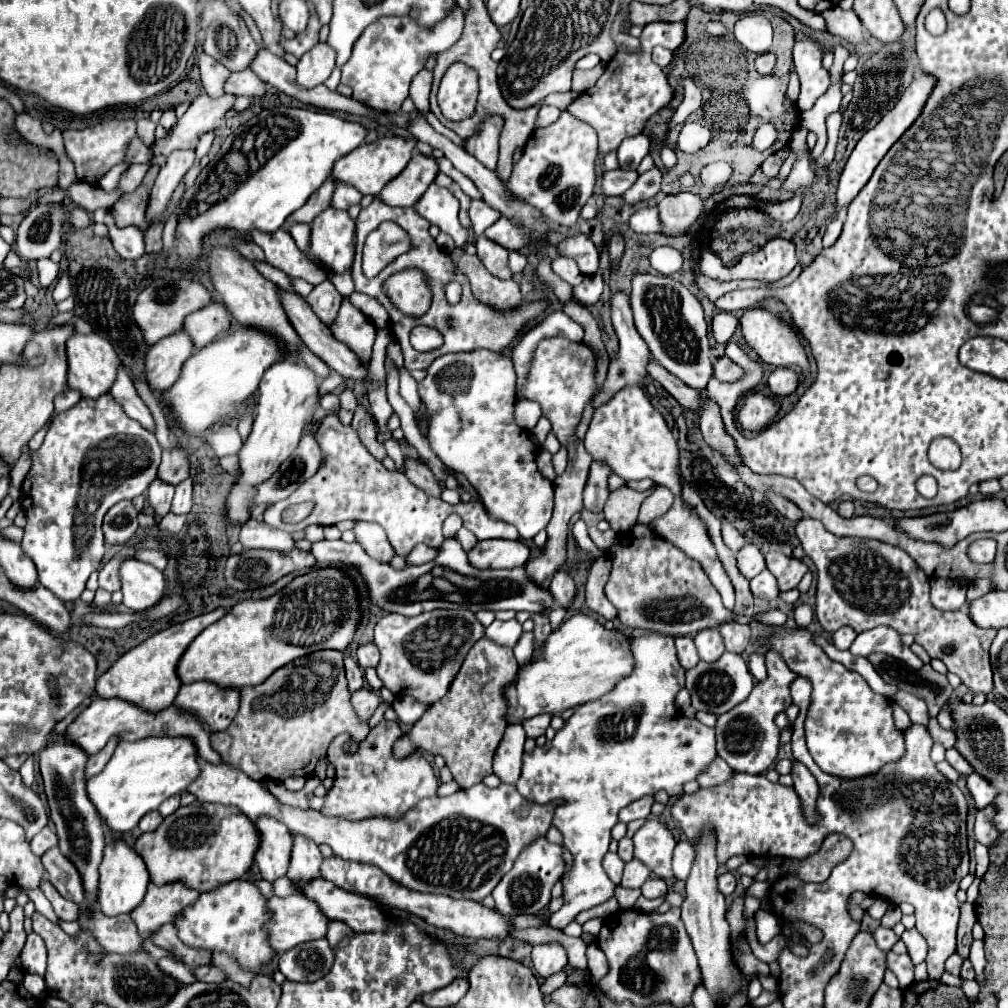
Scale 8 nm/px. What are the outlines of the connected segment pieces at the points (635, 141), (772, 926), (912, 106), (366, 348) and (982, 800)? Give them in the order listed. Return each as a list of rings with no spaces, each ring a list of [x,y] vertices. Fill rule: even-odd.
[[[646,133],[628,137],[620,145],[620,155],[618,155],[620,169],[636,169],[640,161],[648,155],[648,151],[650,151],[650,137]]]
[[[758,909],[755,913],[756,922],[756,937],[758,937],[758,943],[760,945],[766,945],[770,943],[778,933],[780,933],[780,925],[778,925],[778,919],[764,911],[764,909]]]
[[[926,75],[916,77],[916,79],[912,81],[912,85],[904,91],[904,95],[898,99],[898,103],[894,105],[894,109],[892,109],[890,113],[886,113],[886,115],[882,117],[882,121],[880,121],[876,127],[872,127],[868,133],[862,135],[862,139],[856,143],[854,151],[850,153],[850,157],[848,157],[848,161],[846,161],[846,165],[844,165],[844,171],[840,173],[838,189],[836,189],[836,213],[834,213],[834,217],[838,215],[840,209],[844,209],[844,207],[850,205],[850,201],[852,201],[852,199],[860,193],[860,189],[868,183],[870,175],[874,173],[876,165],[878,165],[880,159],[886,155],[886,151],[888,151],[888,149],[898,141],[898,137],[916,121],[916,117],[918,117],[918,113],[922,111],[922,105],[926,103],[926,97],[930,95],[930,89],[932,89],[932,87],[934,87],[934,79],[932,79],[932,77],[926,77]]]
[[[348,297],[342,299],[342,307],[336,319],[336,325],[330,327],[334,337],[342,341],[350,351],[356,353],[362,365],[370,365],[372,359],[372,345],[376,339],[374,325],[358,311]]]
[[[972,773],[972,775],[966,779],[966,785],[968,785],[968,791],[970,791],[970,795],[972,795],[972,801],[974,801],[976,811],[980,811],[980,809],[984,809],[988,803],[992,803],[994,787],[992,787],[990,783],[986,783],[986,779],[976,777],[976,773]]]

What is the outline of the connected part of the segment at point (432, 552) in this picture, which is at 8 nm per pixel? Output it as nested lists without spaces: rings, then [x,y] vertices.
[[[420,543],[412,549],[412,553],[406,557],[406,561],[408,561],[408,565],[422,565],[422,563],[432,561],[436,555],[438,555],[438,549],[432,549],[432,547]]]

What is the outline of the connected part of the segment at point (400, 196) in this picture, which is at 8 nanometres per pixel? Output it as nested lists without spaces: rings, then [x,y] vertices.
[[[414,151],[406,169],[394,177],[382,191],[382,201],[394,207],[414,207],[418,197],[422,197],[424,189],[436,179],[438,163],[432,157]]]

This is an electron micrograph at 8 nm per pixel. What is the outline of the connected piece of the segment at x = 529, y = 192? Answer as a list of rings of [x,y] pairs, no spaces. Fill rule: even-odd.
[[[564,111],[558,121],[532,133],[522,151],[522,157],[514,163],[510,175],[510,191],[518,197],[526,197],[530,205],[534,205],[544,217],[550,217],[554,223],[572,227],[580,217],[580,209],[594,193],[596,159],[596,131],[588,123]]]

